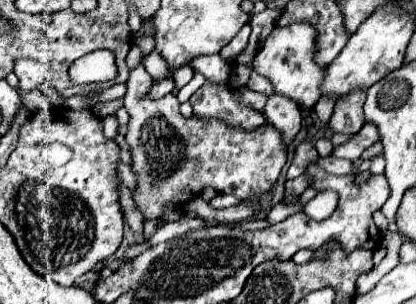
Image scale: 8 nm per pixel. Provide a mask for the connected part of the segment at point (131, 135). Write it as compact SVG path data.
M139 65L131 69L127 93L123 97L129 113L125 141L133 159L131 171L137 177L133 201L147 221L161 219L167 207L183 211L183 207L193 197L199 197L205 187L213 187L219 193L231 193L243 201L261 199L273 189L287 163L287 145L273 125L265 123L253 131L245 131L225 125L221 119L187 119L179 113L179 101L173 99L173 95L159 101L147 99L145 93L151 85L153 79L143 65Z

